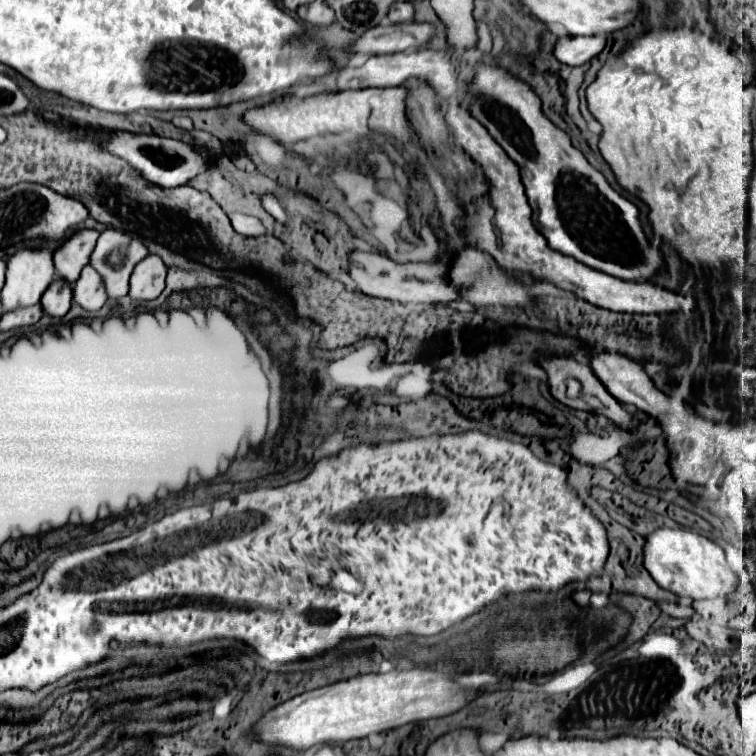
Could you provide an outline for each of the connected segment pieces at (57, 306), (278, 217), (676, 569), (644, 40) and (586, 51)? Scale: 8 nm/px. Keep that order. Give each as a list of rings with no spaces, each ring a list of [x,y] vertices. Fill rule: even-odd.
[[[56,278],[42,294],[42,300],[40,300],[44,314],[54,318],[62,318],[68,312],[70,302],[72,302],[72,288],[62,278]]]
[[[266,192],[266,194],[262,194],[260,196],[260,200],[262,200],[262,208],[276,220],[276,222],[280,222],[282,226],[286,224],[286,220],[288,220],[288,216],[286,216],[286,210],[282,208],[282,204],[280,204],[280,200],[272,194],[272,192]]]
[[[656,528],[646,536],[644,568],[652,574],[658,586],[670,590],[676,596],[686,596],[692,600],[724,596],[740,586],[738,574],[728,566],[724,550],[716,542],[680,528]]]
[[[678,26],[678,28],[652,28],[646,34],[632,38],[628,46],[624,46],[618,54],[612,54],[606,64],[600,68],[596,80],[586,90],[586,102],[592,116],[602,126],[600,136],[600,152],[604,160],[614,170],[618,182],[632,194],[638,194],[650,206],[650,222],[658,236],[670,242],[688,262],[696,262],[706,268],[718,268],[728,260],[736,260],[740,266],[746,262],[746,214],[748,214],[748,176],[752,174],[752,124],[750,124],[750,110],[754,106],[752,86],[744,84],[742,74],[742,60],[740,56],[730,50],[726,44],[710,38],[708,34],[700,32],[698,28]]]
[[[562,36],[554,46],[554,56],[568,66],[582,66],[606,46],[606,36]]]

